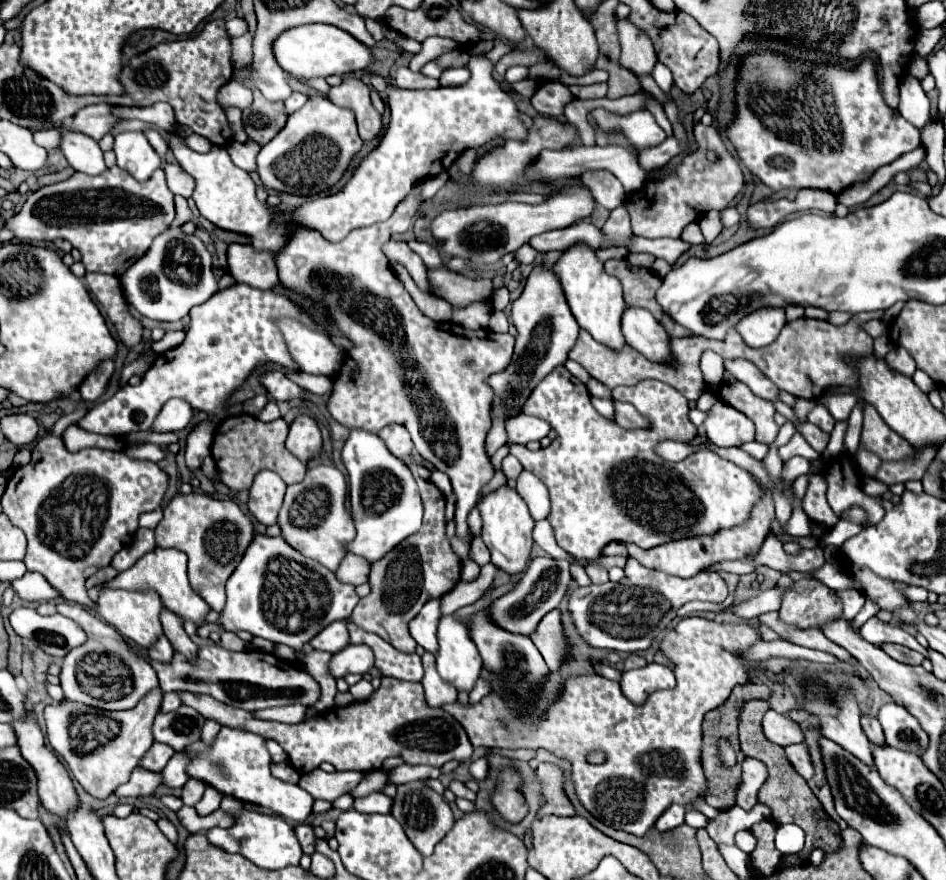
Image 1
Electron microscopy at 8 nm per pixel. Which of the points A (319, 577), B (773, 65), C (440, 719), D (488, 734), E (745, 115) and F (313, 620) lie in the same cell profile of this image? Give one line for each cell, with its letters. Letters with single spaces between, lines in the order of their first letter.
A F
B E
C
D

